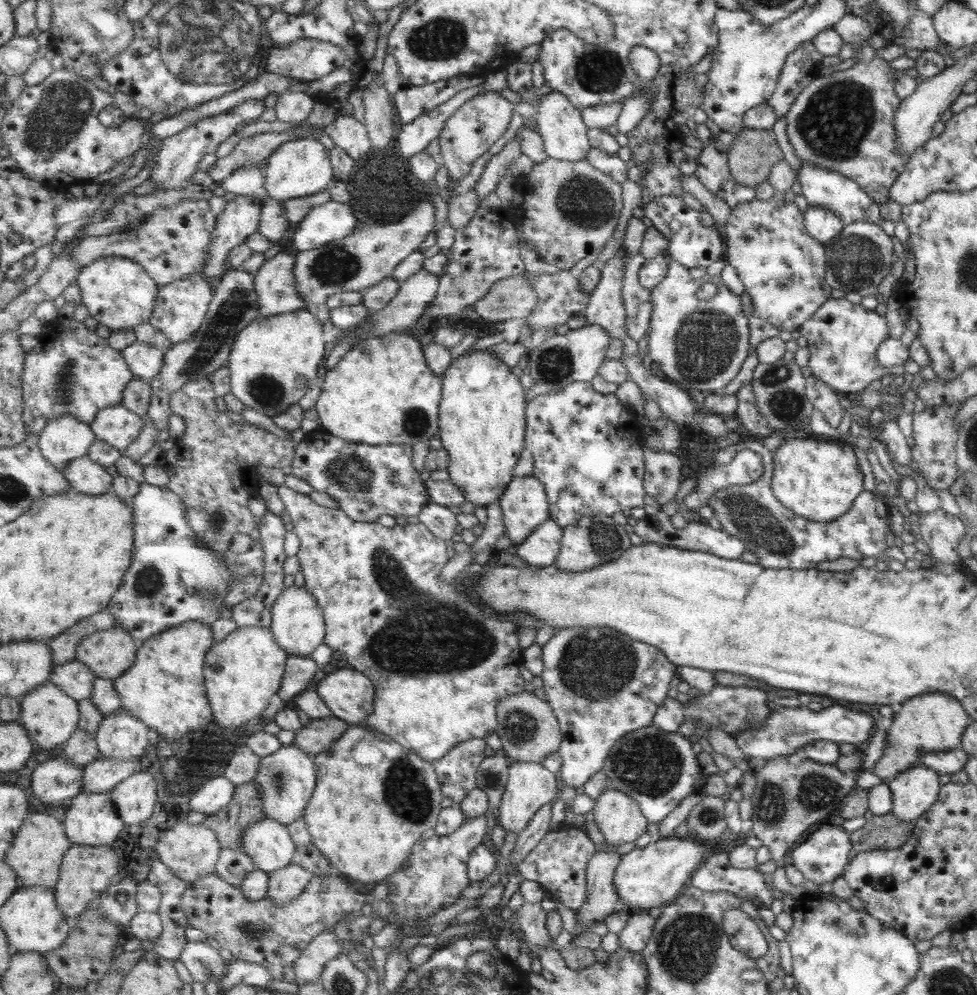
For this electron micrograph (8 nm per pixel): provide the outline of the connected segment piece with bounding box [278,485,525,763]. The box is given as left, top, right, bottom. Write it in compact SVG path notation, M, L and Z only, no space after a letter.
M278 486L278 493L286 506L287 513L291 516L292 529L300 540L298 560L301 570L306 578L305 586L309 592L316 596L320 604L321 612L324 612L326 620L326 639L324 644L333 650L342 652L344 658L357 669L365 673L376 687L376 703L373 708L373 715L367 718L363 725L369 730L383 733L401 744L405 750L411 750L423 760L434 763L444 758L453 748L460 743L472 739L484 739L497 732L497 708L502 700L509 699L514 694L521 694L525 690L525 680L521 676L522 646L519 638L520 628L513 624L516 619L511 616L499 614L485 614L481 608L481 599L475 594L469 594L465 590L459 590L451 582L441 582L439 576L442 575L442 568L448 563L452 550L447 547L445 540L435 536L423 523L406 524L405 526L393 525L392 527L382 526L379 523L357 522L352 517L347 516L341 508L327 508L320 506L311 500L308 495L295 492L287 486Z

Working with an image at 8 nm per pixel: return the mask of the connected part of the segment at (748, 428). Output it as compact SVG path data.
M750 382L743 384L734 395L736 396L734 414L740 420L740 430L749 436L754 436L757 440L763 441L763 438L770 434L770 430L755 406Z

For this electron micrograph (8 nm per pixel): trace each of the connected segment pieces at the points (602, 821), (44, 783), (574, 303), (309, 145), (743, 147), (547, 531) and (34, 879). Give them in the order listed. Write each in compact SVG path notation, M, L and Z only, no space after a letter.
M615 789L597 798L592 814L606 842L615 846L639 840L649 826L637 800Z
M64 758L39 763L31 778L31 790L44 804L66 806L83 793L84 767Z
M563 269L552 276L545 274L531 279L539 298L535 311L527 320L532 332L545 330L548 335L554 334L555 326L567 324L577 314L585 314L591 295L585 293L571 270Z
M313 137L284 142L265 162L265 186L269 194L277 200L315 195L329 190L335 184L335 169L330 150Z
M743 128L741 132L735 135L731 146L728 148L728 171L737 184L756 187L763 180L768 179L770 168L782 158L771 129L753 130Z
M550 519L515 546L514 551L525 563L539 567L553 565L560 554L563 535L564 529Z
M43 812L29 813L19 829L12 848L7 852L6 860L20 876L20 886L47 885L55 888L60 879L65 854L72 848L73 842L65 832L63 820Z

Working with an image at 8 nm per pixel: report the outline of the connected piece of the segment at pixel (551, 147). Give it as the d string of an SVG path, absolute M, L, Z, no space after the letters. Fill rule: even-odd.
M553 90L541 96L535 120L549 157L571 162L587 158L587 152L593 148L588 135L588 125L585 124L582 110L577 108L565 93Z

